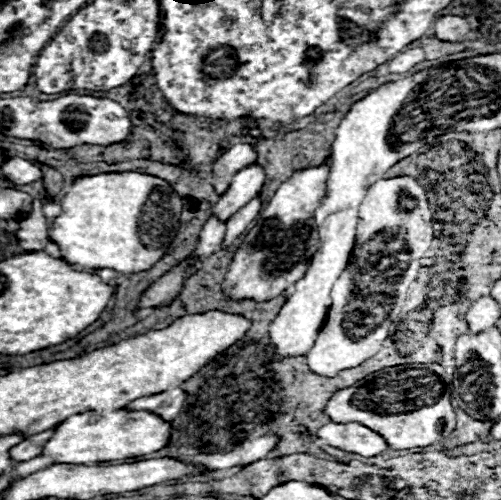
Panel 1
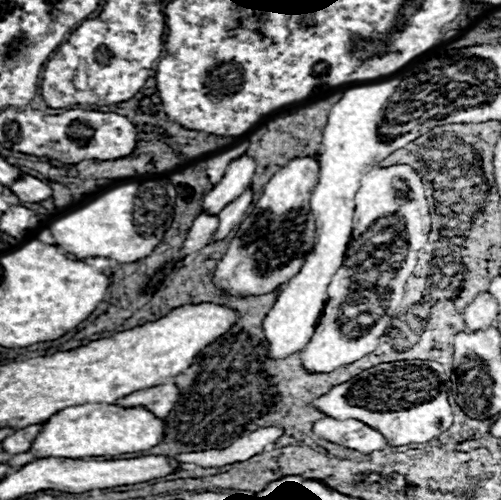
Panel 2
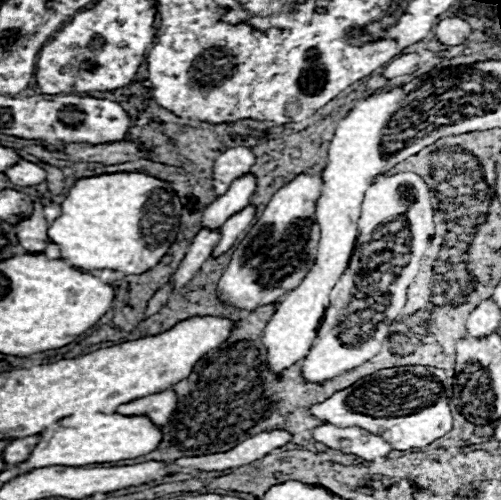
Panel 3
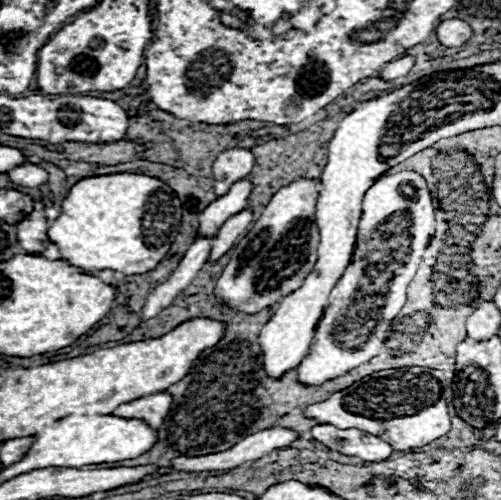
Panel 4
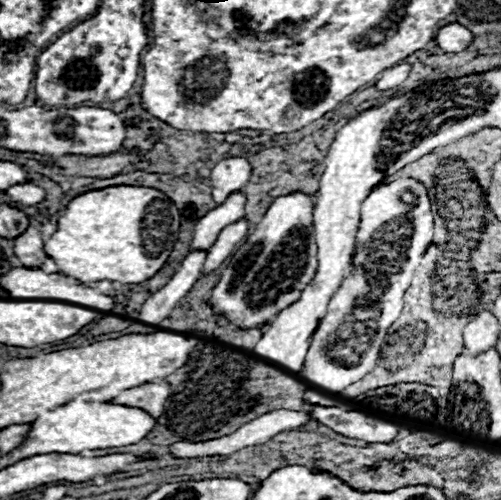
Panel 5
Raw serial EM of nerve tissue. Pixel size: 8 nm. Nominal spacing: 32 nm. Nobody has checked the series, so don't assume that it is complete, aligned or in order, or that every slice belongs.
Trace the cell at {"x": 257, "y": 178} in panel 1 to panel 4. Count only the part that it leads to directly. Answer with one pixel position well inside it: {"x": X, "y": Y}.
{"x": 237, "y": 200}

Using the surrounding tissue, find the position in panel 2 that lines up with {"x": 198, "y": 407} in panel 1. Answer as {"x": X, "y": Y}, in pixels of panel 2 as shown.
{"x": 195, "y": 402}

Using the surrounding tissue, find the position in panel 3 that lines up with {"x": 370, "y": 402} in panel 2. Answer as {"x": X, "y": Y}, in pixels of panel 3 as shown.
{"x": 372, "y": 407}

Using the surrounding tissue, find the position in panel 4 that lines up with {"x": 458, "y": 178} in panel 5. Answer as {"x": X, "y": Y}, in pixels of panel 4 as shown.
{"x": 460, "y": 171}

